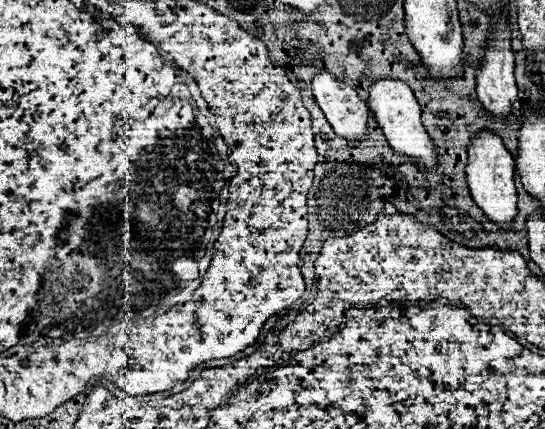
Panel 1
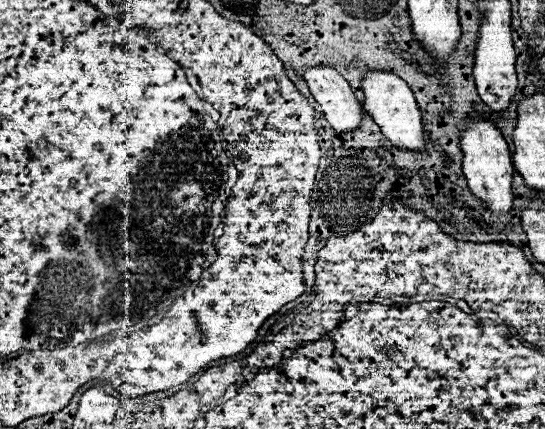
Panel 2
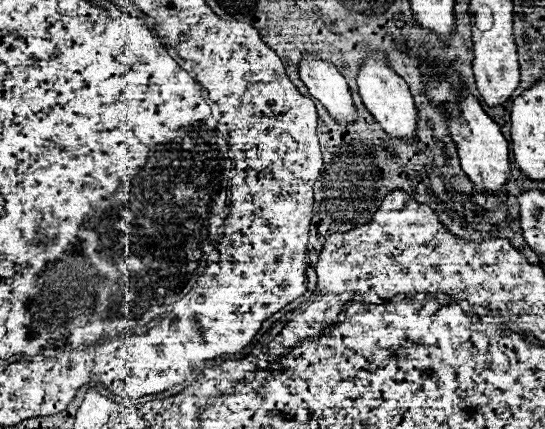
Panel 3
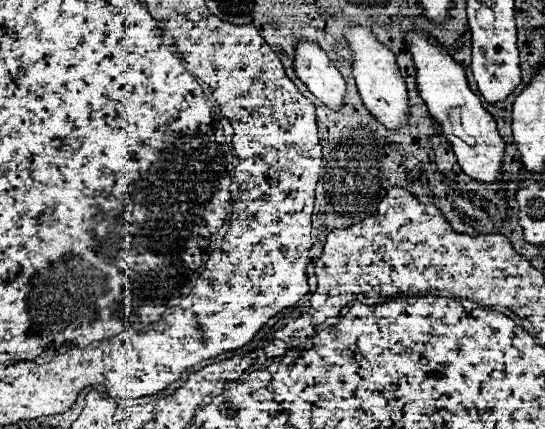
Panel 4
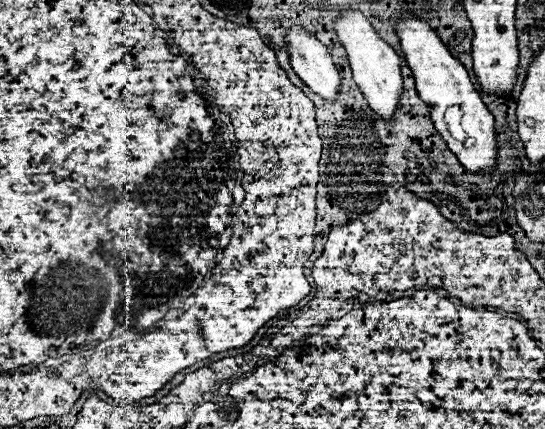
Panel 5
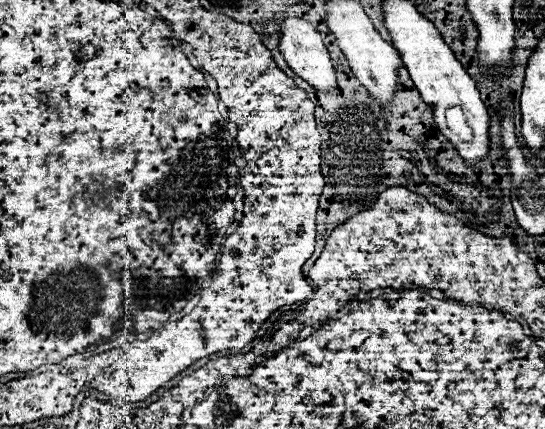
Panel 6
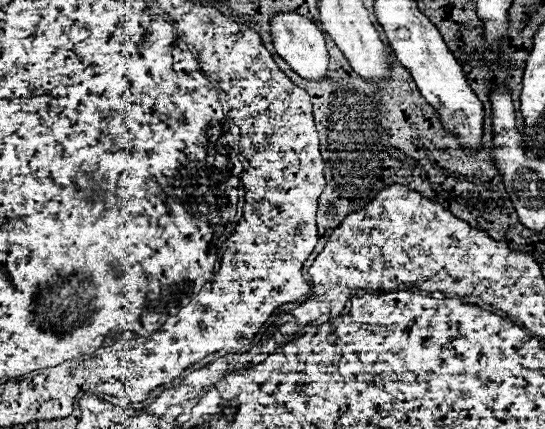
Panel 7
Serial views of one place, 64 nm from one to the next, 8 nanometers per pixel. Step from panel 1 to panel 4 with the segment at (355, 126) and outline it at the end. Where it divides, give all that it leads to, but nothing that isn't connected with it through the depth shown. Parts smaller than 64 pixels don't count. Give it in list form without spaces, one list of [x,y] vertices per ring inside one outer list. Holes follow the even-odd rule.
[[[298,44],[294,70],[296,76],[308,86],[308,90],[330,110],[340,110],[344,106],[346,82],[326,52],[318,48],[318,44]]]

